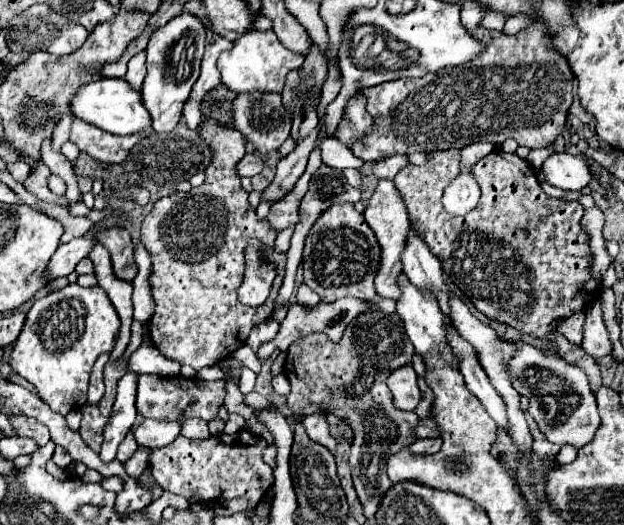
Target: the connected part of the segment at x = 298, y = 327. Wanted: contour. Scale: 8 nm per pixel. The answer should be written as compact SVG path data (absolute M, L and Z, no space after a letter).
M349 297L339 299L337 303L317 303L313 309L305 309L305 307L301 307L301 305L295 303L295 305L289 309L287 317L281 321L281 329L279 329L279 333L275 335L275 339L263 343L263 345L257 349L255 355L257 355L257 359L259 359L261 363L265 363L265 361L273 355L275 349L279 349L279 351L287 351L289 345L291 345L293 341L297 341L301 335L307 335L307 333L313 333L313 331L325 333L331 341L337 343L337 339L341 339L345 327L355 319L355 315L359 315L361 311L367 311L367 309L371 309L371 307L367 305L367 301L361 301L361 299L349 299Z

